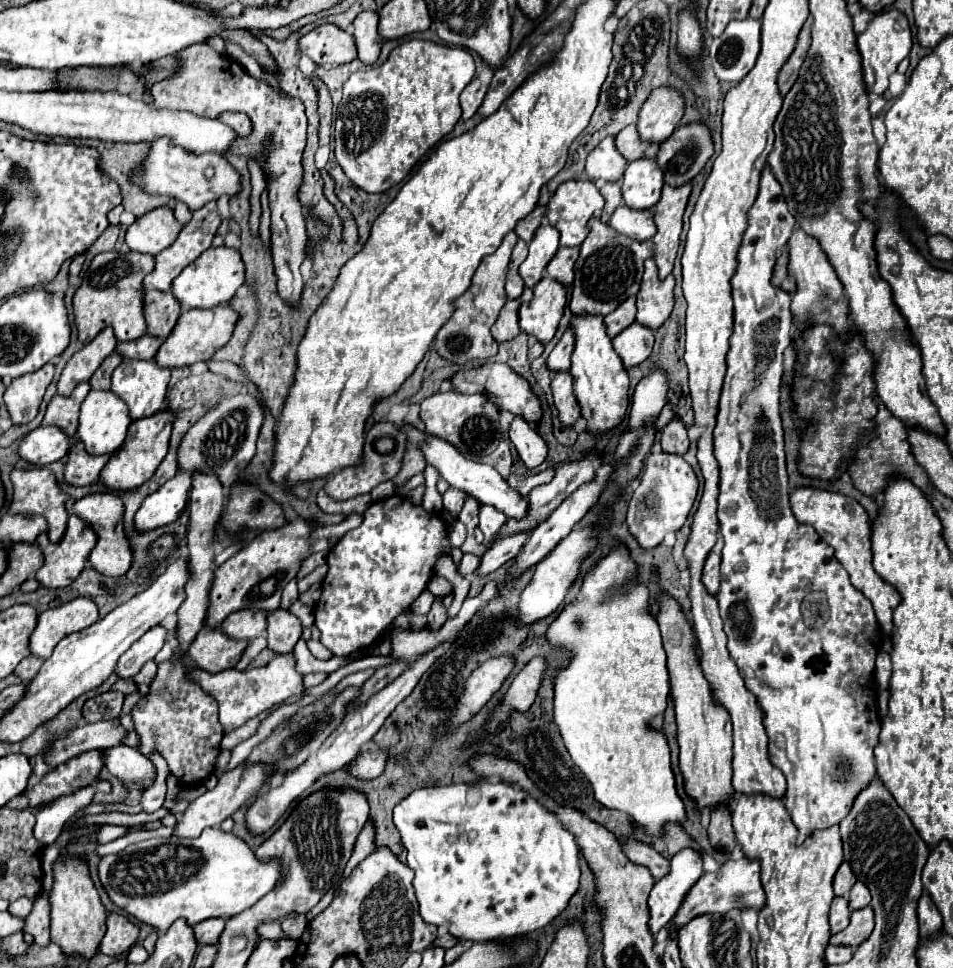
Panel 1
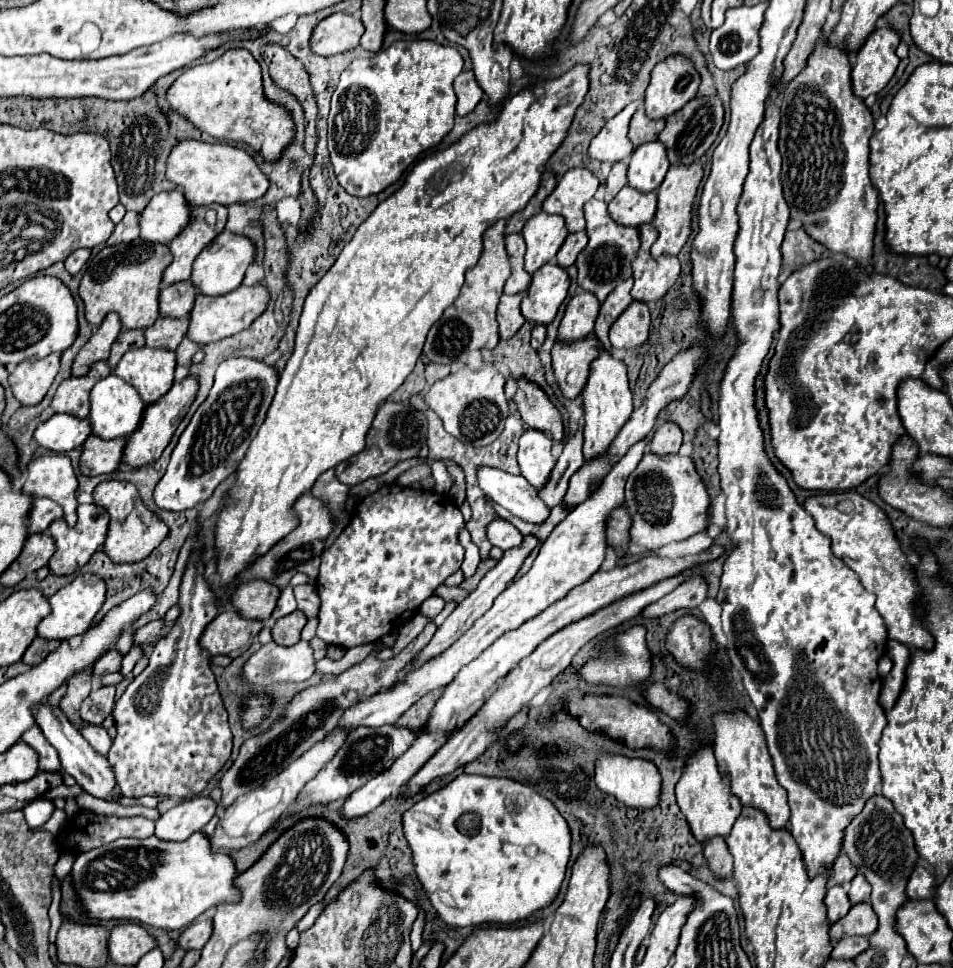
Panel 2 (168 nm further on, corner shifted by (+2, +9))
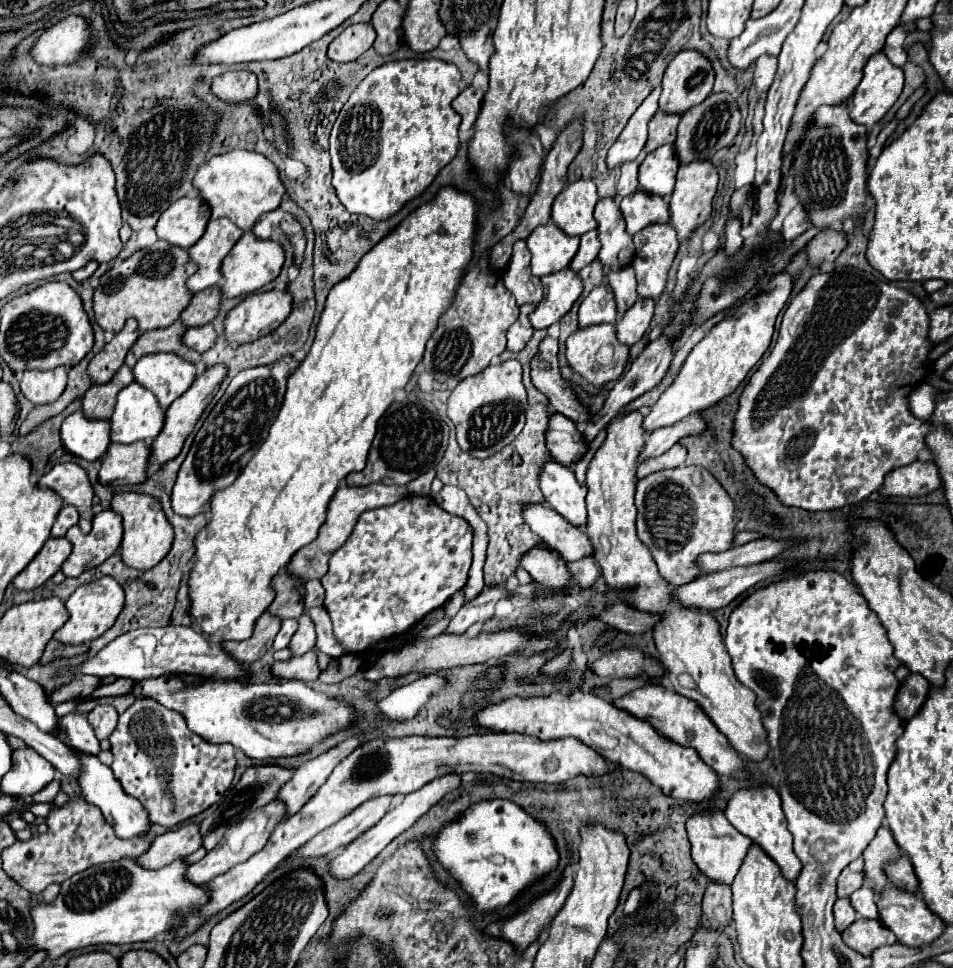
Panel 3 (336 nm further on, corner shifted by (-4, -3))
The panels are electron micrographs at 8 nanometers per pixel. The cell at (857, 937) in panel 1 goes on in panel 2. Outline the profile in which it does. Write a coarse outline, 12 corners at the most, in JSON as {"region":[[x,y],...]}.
{"region":[[868,902],[830,926],[832,942],[844,936],[870,936],[878,916]]}

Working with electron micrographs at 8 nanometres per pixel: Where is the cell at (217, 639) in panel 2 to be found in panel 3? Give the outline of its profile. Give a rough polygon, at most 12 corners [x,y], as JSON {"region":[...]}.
{"region":[[264,612],[250,640],[222,642],[240,664],[260,660],[272,648],[280,620]]}

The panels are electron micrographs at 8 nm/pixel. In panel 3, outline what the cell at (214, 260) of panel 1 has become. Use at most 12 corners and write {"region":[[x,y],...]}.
{"region":[[244,234],[222,260],[224,298],[280,274],[284,250]]}

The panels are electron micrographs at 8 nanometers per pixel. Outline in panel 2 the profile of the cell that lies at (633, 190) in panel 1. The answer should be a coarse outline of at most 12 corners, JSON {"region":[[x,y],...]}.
{"region":[[638,146],[628,184],[654,192],[670,168],[666,146]]}

